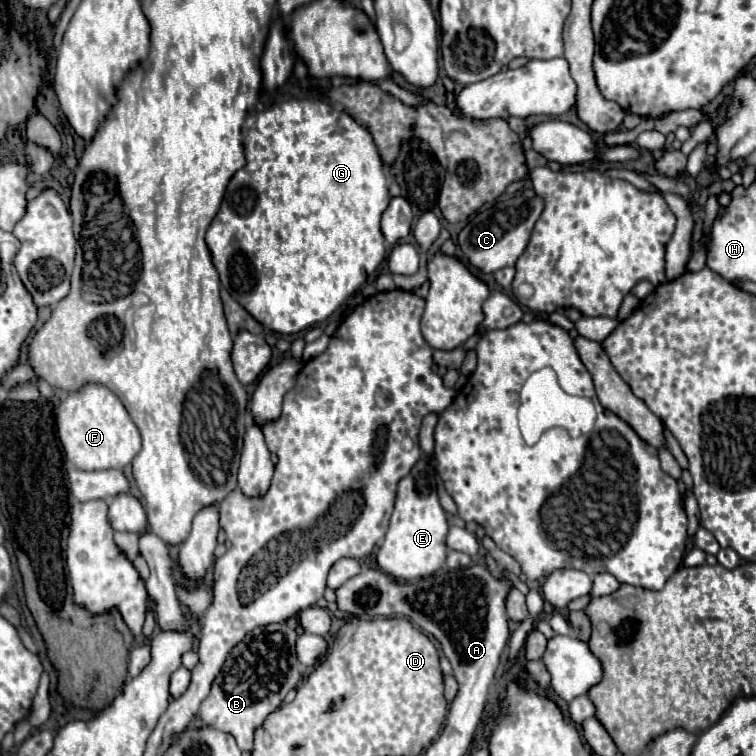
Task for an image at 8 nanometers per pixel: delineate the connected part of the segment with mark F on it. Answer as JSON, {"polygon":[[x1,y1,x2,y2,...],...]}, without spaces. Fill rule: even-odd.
{"polygon":[[85,383,75,393,69,393,67,399,60,402,55,409,56,433,63,451,63,469,74,467,83,471,95,469,123,469,133,461,133,457,141,451,141,435,131,421,127,409,119,401,119,397,99,383]]}

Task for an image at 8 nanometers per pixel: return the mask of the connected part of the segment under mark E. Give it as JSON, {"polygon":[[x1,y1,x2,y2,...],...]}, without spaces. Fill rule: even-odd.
{"polygon":[[421,457,413,471,403,477,397,485,397,497,395,497,395,509,389,519,389,529,383,539,383,545,377,551,377,563,379,567,395,577,395,579,421,579,427,575,433,575,437,569,443,567,447,557,447,543,445,535,449,531,447,515,439,503,437,495,437,463,435,457]]}

